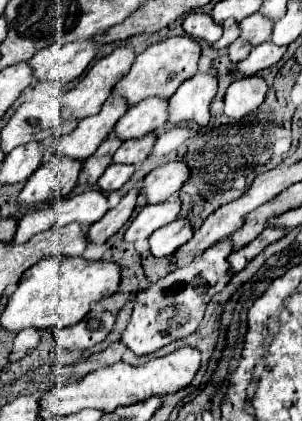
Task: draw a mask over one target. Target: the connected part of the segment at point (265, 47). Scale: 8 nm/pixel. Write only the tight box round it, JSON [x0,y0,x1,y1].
[236,41,286,77]

